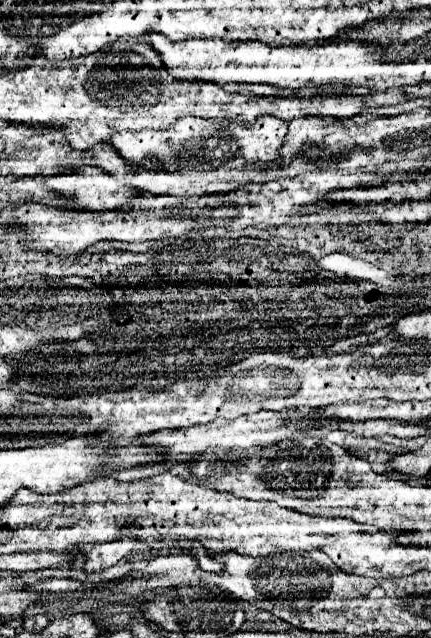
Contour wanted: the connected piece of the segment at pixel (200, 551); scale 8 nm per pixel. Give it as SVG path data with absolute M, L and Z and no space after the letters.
M193 548L193 552L189 552L193 558L199 560L199 566L203 570L209 570L209 572L221 572L221 564L217 562L217 556L211 556L205 552L205 548Z

